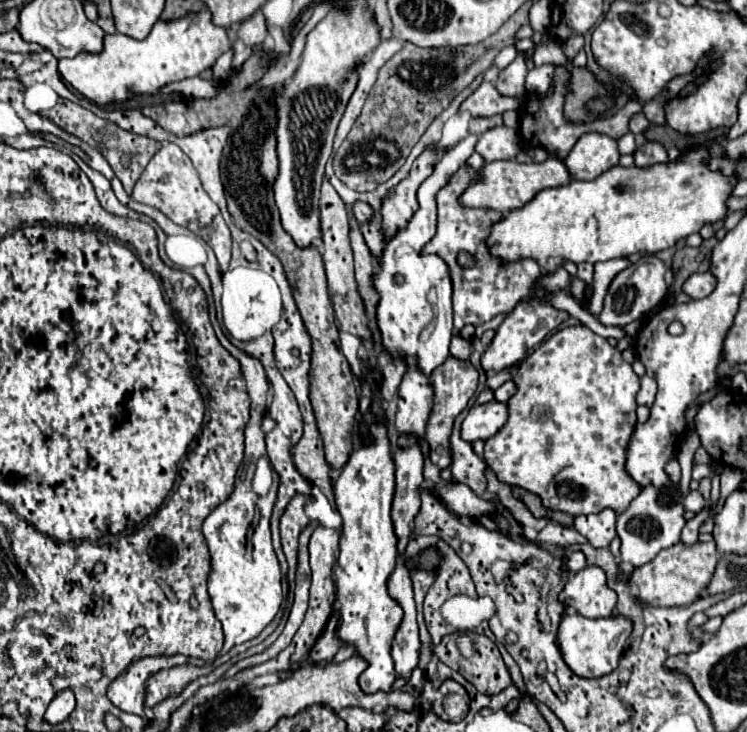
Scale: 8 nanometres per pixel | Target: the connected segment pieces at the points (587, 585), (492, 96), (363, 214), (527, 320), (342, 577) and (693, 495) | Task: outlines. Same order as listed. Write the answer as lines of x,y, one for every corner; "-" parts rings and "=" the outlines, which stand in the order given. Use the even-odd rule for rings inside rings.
585,567
569,577
559,601
583,617
607,619
613,615
617,595
605,585
605,573
599,567
=
483,81
479,89
461,103
459,113
467,111
471,113
471,117
493,117
509,109
517,109
517,101
513,97
501,97
495,85
=
357,201
355,207
353,207
353,211
355,211
355,217
357,217
359,223
369,223
373,219
373,209
367,203
=
521,301
521,305
517,305
507,317
505,321
499,325
495,339
491,341
491,345
485,349
483,357
481,357
481,367
483,369
493,369
493,371
505,371
513,365
519,365
533,347
537,347
541,341
547,339
547,335
559,327
561,321
567,319
565,311
557,311
549,305
543,305
539,301
-
529,303
537,303
537,305
529,305
=
387,421
383,425
371,425
373,441
367,441
359,451
351,453
347,465
335,483
335,503
343,517
343,531
339,541
339,563
335,575
335,599
339,603
339,627
337,635
347,647
355,649
355,655
367,661
367,669
359,675
359,687
365,693
389,691
393,677
393,661
389,655
391,641
401,625
403,609
389,595
387,581
395,569
397,559
397,535
391,521
391,503
395,493
395,465
391,459
=
691,491
685,499
683,499
683,503
685,503
685,509
692,512
699,512
705,507
705,499
703,499
703,495
699,493
699,491

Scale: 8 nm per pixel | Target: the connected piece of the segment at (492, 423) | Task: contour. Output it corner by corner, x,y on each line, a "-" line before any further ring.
491,401
485,405
475,405
463,419
461,439
467,443
473,443
477,439
487,441
505,425
505,421
507,421
505,403

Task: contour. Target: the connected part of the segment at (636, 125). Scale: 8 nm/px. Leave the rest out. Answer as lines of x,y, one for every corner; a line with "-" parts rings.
639,113
639,115
633,115
633,119
629,121
629,129
631,129
631,133
645,133
647,129
649,129
649,121
645,119
645,115
643,113

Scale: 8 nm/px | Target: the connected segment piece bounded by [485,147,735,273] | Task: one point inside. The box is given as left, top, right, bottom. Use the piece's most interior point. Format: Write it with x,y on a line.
625,212

